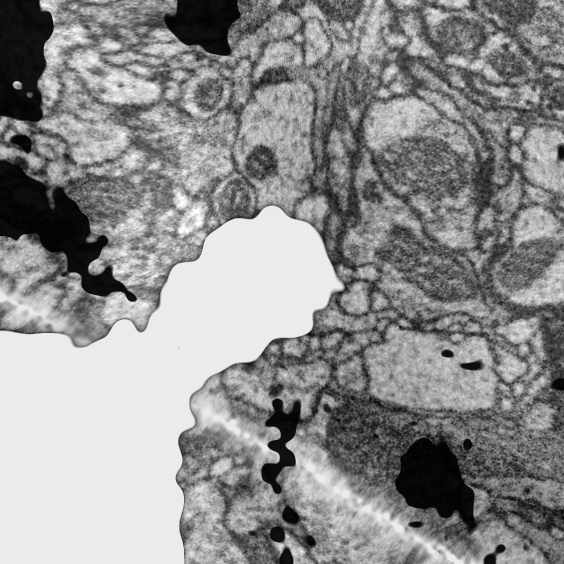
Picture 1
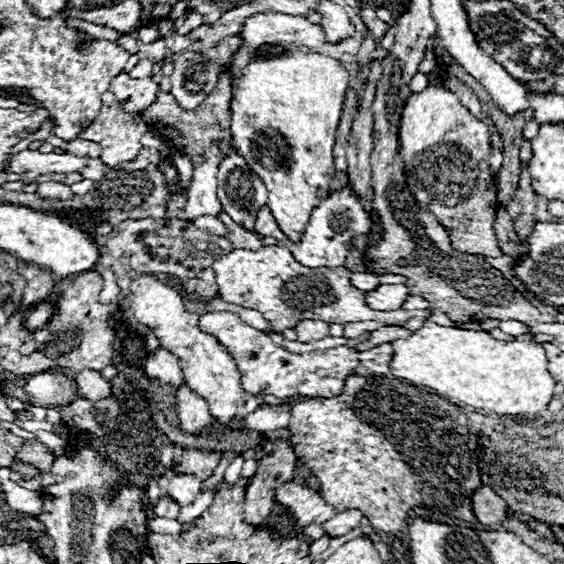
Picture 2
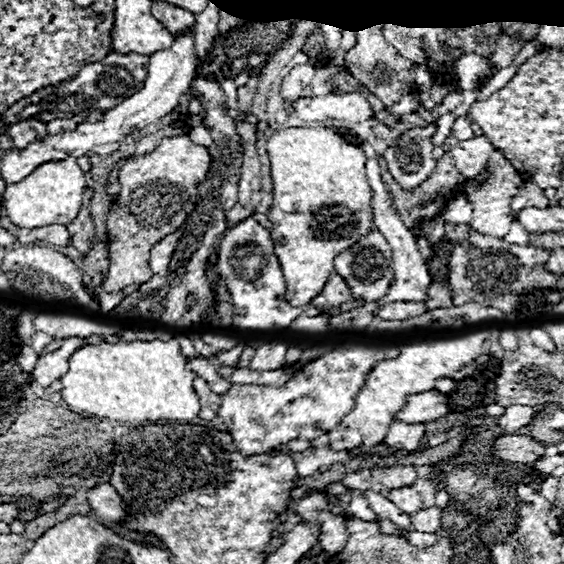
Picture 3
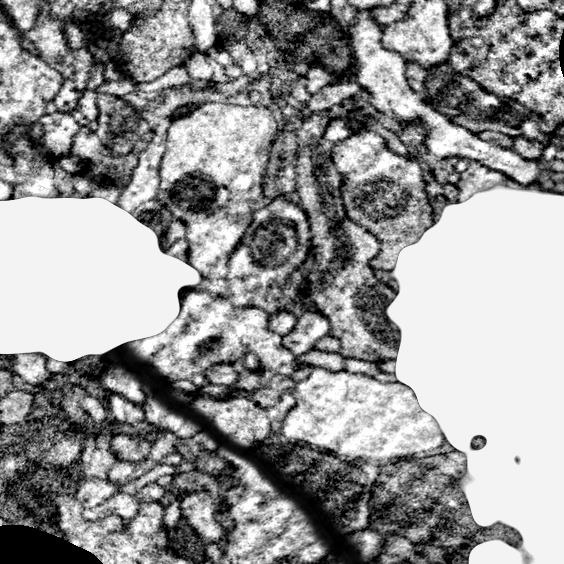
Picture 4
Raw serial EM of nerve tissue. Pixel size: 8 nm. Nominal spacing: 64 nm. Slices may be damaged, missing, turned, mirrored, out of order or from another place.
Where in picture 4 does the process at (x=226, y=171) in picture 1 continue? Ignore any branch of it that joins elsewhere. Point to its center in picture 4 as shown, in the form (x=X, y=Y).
(x=102, y=167)

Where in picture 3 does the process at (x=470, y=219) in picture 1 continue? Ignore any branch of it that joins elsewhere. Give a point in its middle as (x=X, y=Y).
(x=157, y=192)

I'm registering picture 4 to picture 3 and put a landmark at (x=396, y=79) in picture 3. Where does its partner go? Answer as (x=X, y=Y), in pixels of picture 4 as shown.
(x=143, y=55)

